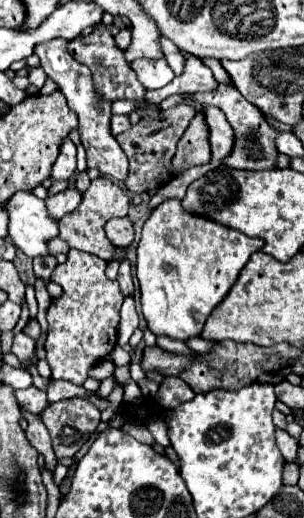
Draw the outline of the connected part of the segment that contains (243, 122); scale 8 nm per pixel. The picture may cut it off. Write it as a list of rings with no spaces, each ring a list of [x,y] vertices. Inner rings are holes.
[[[219,84],[219,90],[215,92],[203,92],[203,94],[193,94],[195,102],[197,104],[209,104],[209,106],[217,106],[225,116],[227,116],[227,122],[233,126],[235,130],[235,146],[233,146],[233,152],[231,156],[227,156],[223,162],[225,166],[231,166],[231,168],[239,168],[239,170],[273,170],[275,168],[275,158],[277,158],[277,148],[273,144],[273,138],[277,134],[277,130],[273,130],[267,122],[265,122],[265,116],[263,112],[253,106],[251,102],[247,102],[239,90],[231,88],[231,86],[225,86],[225,84]]]

